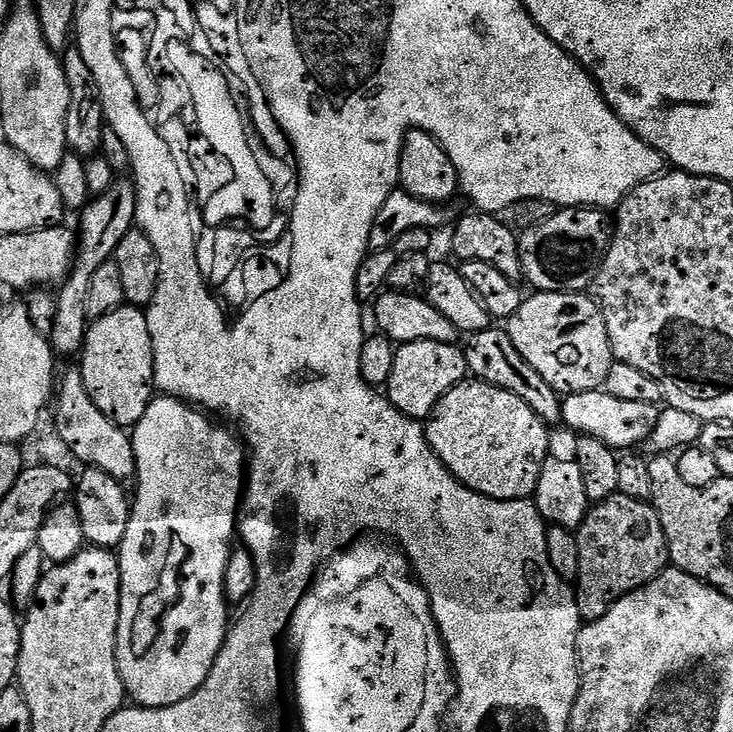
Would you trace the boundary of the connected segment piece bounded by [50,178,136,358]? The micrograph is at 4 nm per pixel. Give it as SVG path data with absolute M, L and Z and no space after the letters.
M120 178L115 181L112 188L106 190L101 196L97 196L88 201L88 204L85 205L83 211L79 213L78 218L80 218L80 232L78 228L78 247L74 253L74 259L72 261L72 270L68 274L67 280L59 287L59 290L55 293L56 302L57 302L57 313L54 317L54 328L53 332L50 335L50 343L52 345L53 353L59 354L60 352L64 356L73 356L73 358L79 357L81 353L84 351L84 339L86 338L86 334L88 333L89 319L88 319L88 307L90 306L90 281L94 278L94 274L98 271L98 266L102 266L102 262L106 262L107 260L113 259L116 254L116 247L118 246L118 242L122 242L122 238L126 238L126 234L128 231L134 227L136 224L136 186L135 183L131 179L122 180L126 178Z

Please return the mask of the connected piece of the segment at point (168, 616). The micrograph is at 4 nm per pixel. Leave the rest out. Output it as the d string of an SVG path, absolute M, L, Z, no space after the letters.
M160 394L152 399L146 414L142 414L142 418L130 432L136 455L134 484L137 488L136 496L134 492L134 499L130 504L132 517L126 526L126 534L118 549L120 557L120 617L118 618L118 634L116 635L116 661L127 699L133 705L142 708L165 708L190 698L190 694L194 694L194 690L198 690L198 686L202 686L202 682L206 682L206 678L222 650L224 640L228 637L230 605L224 596L224 579L226 578L226 562L230 562L230 554L238 536L240 505L244 498L246 483L246 444L231 427L228 429L223 428L220 424L212 424L212 420L211 415L205 414L201 409L189 404L187 400L180 400L177 396Z

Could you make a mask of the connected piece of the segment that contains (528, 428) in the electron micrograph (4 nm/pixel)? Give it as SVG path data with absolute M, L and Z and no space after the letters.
M465 378L458 386L454 386L454 390L450 390L450 394L446 394L442 402L434 406L423 427L429 446L450 472L470 490L495 500L529 499L536 491L542 466L550 455L549 425L542 423L538 414L534 414L534 410L530 410L522 398L502 390L497 384L475 378Z

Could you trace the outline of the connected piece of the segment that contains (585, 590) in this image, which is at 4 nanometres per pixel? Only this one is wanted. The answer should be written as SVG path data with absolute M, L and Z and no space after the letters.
M617 494L593 503L575 533L580 572L574 591L581 621L602 618L618 598L646 586L669 567L666 534L647 500Z

